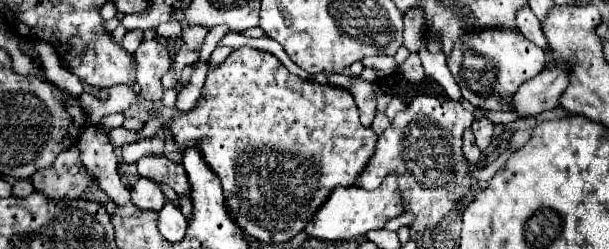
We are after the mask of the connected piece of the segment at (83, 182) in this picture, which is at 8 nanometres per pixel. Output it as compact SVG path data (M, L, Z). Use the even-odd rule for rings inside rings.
M68 148L58 154L52 166L38 170L32 176L34 192L46 194L50 200L62 200L62 198L78 198L86 186L90 186L90 178L86 178L86 170L78 166L78 152L74 148Z

